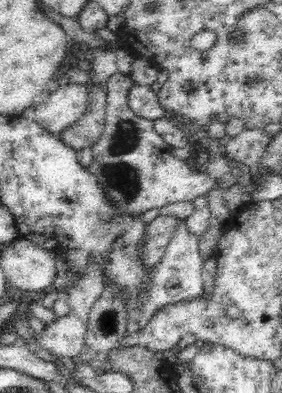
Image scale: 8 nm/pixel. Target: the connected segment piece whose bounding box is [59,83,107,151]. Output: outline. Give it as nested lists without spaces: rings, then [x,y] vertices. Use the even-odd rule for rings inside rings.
[[[99,84],[89,88],[86,113],[64,132],[59,134],[60,141],[74,151],[91,148],[100,138],[107,116],[107,92]]]

